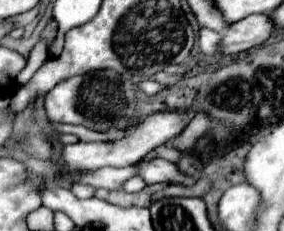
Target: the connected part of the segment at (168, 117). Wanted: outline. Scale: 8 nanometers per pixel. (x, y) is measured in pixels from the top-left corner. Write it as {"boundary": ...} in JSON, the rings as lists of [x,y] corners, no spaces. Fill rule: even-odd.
{"boundary":[[[174,109],[174,111],[158,111],[148,115],[146,119],[142,119],[136,125],[130,125],[122,137],[116,137],[112,141],[102,141],[102,143],[76,143],[76,145],[66,145],[64,153],[62,153],[62,163],[70,169],[70,171],[94,171],[98,167],[126,167],[130,163],[138,163],[142,159],[142,155],[150,153],[152,149],[156,149],[158,145],[168,143],[170,139],[174,139],[176,135],[180,135],[186,125],[194,119],[196,111],[194,109]]]}

